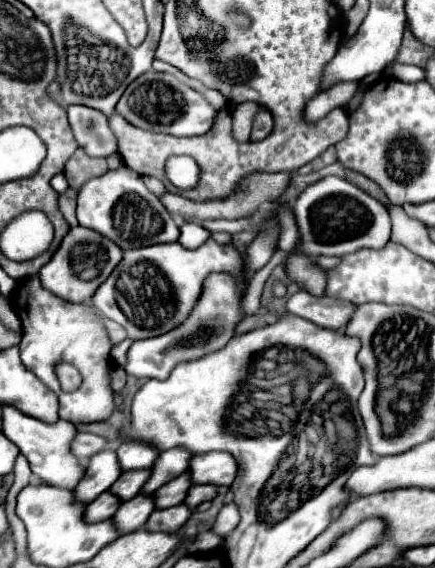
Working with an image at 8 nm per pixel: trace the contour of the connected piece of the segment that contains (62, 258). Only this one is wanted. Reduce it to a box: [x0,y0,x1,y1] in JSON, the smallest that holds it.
[39,225,123,303]

